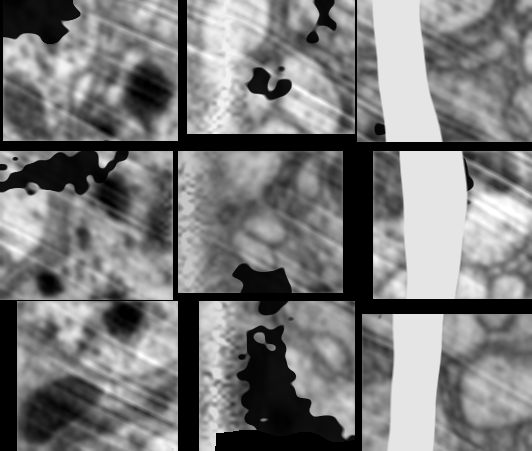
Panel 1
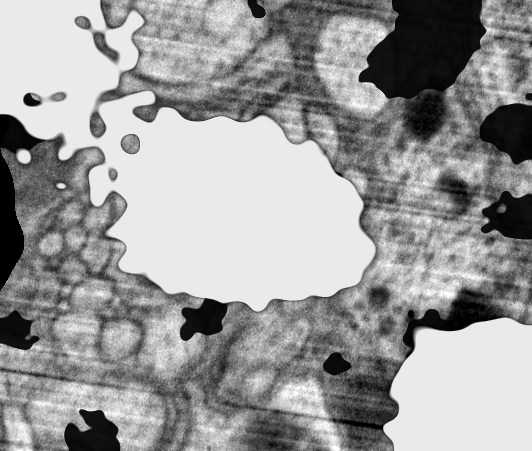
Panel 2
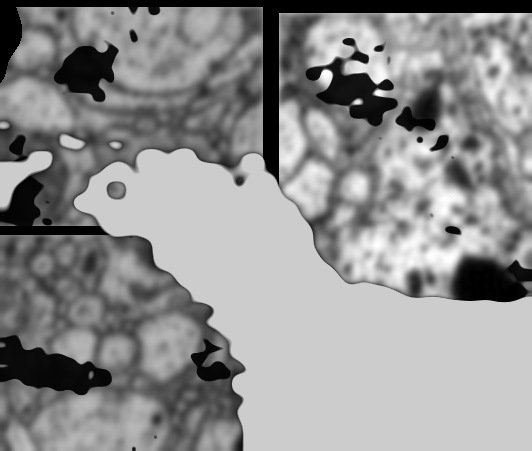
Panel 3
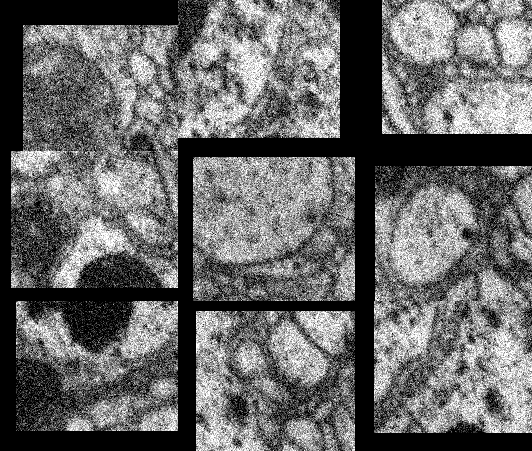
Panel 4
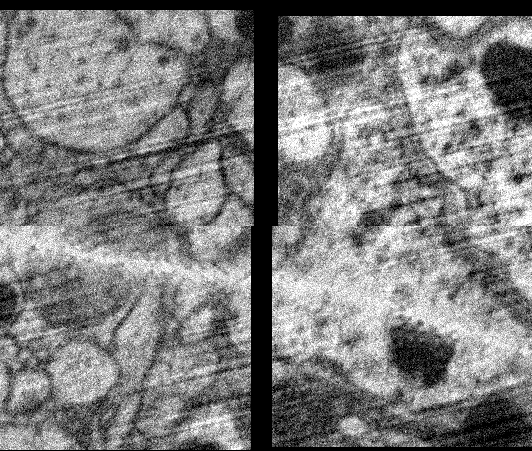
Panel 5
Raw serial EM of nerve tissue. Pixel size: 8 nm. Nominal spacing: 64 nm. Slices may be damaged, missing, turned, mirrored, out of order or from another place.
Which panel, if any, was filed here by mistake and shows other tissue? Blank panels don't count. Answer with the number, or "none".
none

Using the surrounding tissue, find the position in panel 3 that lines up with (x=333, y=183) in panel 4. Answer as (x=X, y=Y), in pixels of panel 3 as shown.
(x=69, y=15)

